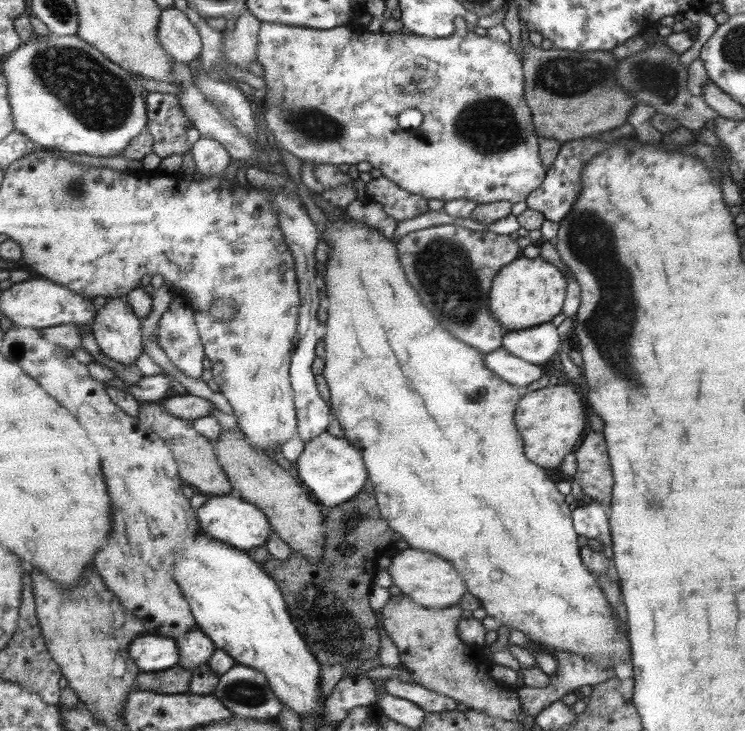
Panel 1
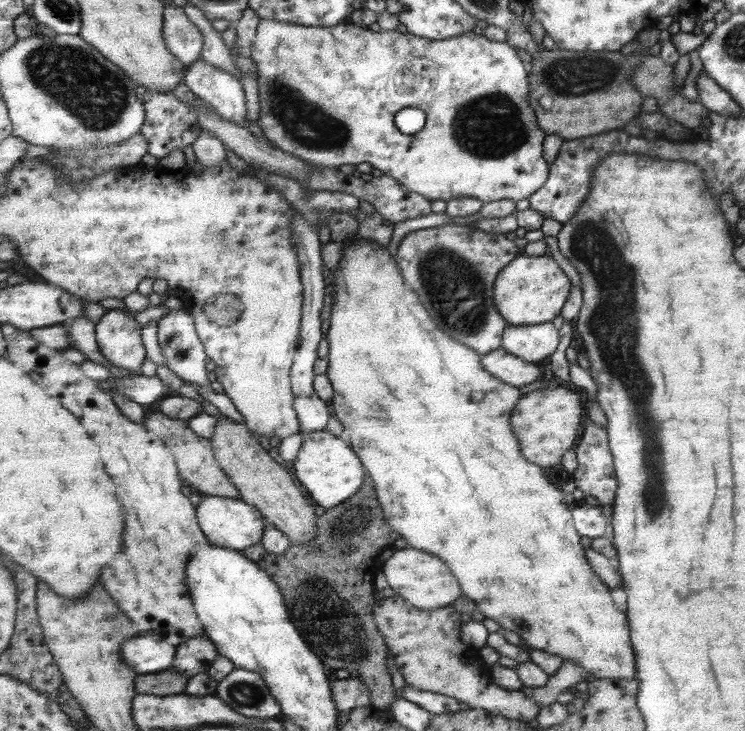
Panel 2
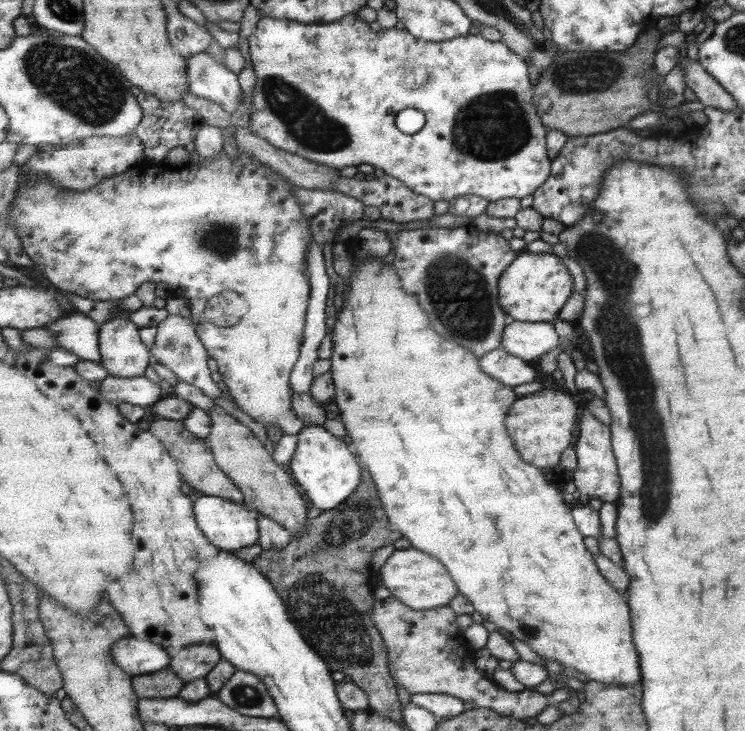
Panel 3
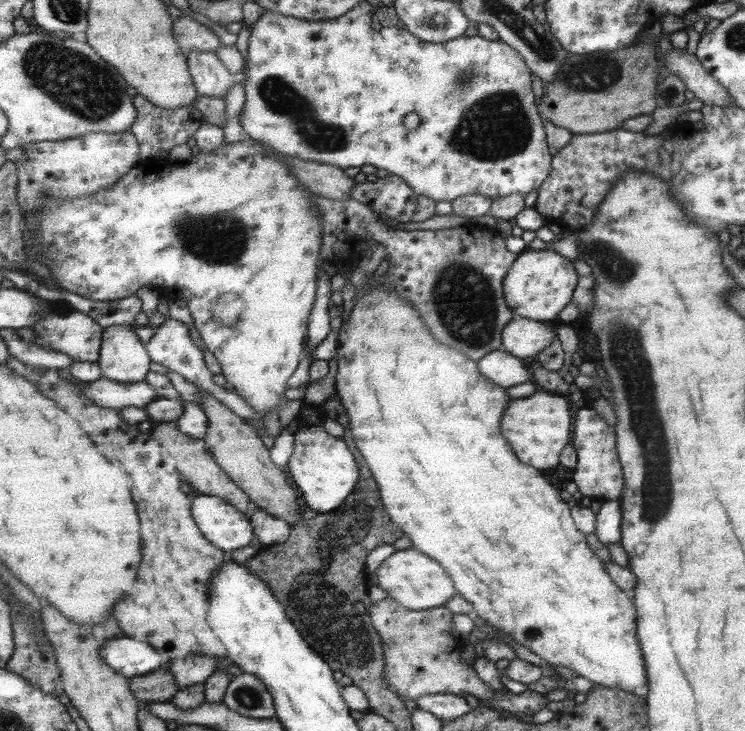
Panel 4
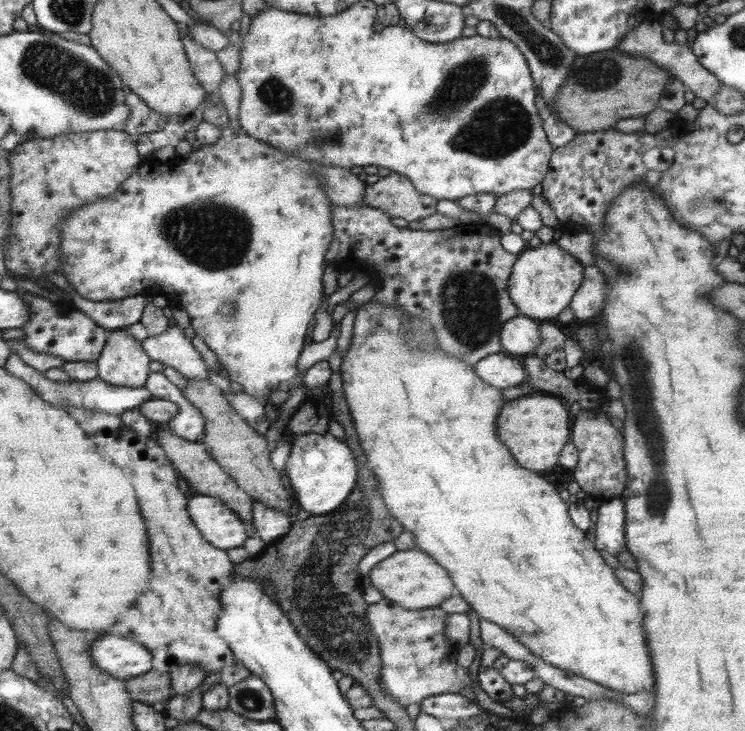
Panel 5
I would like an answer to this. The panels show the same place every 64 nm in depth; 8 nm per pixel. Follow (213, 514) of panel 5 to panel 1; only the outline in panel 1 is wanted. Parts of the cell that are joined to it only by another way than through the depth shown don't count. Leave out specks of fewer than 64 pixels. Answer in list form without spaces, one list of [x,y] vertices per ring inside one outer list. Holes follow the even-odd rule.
[[[233,494],[207,496],[206,501],[196,510],[197,523],[203,532],[212,539],[228,544],[230,547],[247,551],[264,546],[270,536],[270,523],[254,504]]]

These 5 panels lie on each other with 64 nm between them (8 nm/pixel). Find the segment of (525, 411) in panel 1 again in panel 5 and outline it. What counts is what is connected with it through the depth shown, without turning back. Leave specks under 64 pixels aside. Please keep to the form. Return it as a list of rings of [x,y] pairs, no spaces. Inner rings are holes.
[[[526,394],[503,404],[503,416],[499,416],[499,436],[503,436],[503,444],[515,452],[515,460],[523,464],[523,468],[536,473],[555,467],[557,458],[569,438],[569,420],[567,410],[557,398],[549,396],[533,396]]]

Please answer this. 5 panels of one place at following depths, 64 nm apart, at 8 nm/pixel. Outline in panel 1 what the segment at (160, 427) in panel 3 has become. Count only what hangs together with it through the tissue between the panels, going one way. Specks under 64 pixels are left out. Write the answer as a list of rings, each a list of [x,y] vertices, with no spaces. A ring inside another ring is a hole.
[[[139,402],[137,412],[139,420],[146,423],[170,447],[174,459],[177,461],[177,466],[179,466],[179,476],[182,477],[183,482],[192,488],[197,488],[205,496],[233,494],[226,473],[218,464],[213,443],[195,430],[192,421],[170,415],[164,406],[161,406],[161,402],[148,402],[146,404]]]

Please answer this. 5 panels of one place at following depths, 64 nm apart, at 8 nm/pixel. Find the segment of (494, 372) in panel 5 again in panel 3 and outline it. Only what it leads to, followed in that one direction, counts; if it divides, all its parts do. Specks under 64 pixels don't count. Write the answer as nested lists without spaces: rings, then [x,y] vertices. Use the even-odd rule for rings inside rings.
[[[501,347],[478,357],[478,363],[484,373],[504,385],[514,387],[537,380],[535,370],[527,361],[511,356]]]

